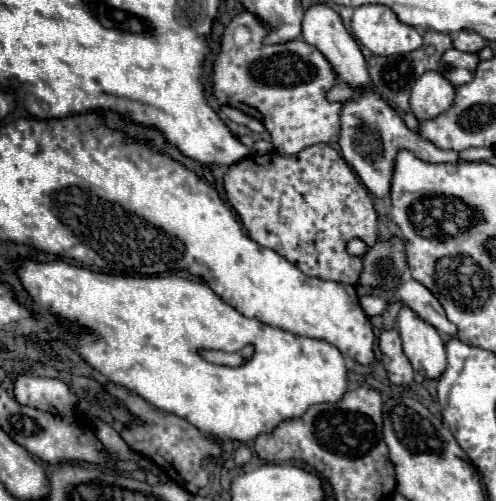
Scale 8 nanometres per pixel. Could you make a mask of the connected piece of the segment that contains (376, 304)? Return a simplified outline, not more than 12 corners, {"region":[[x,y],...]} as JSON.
{"region":[[368,295],[360,305],[368,317],[380,315],[386,301],[382,297]]}

